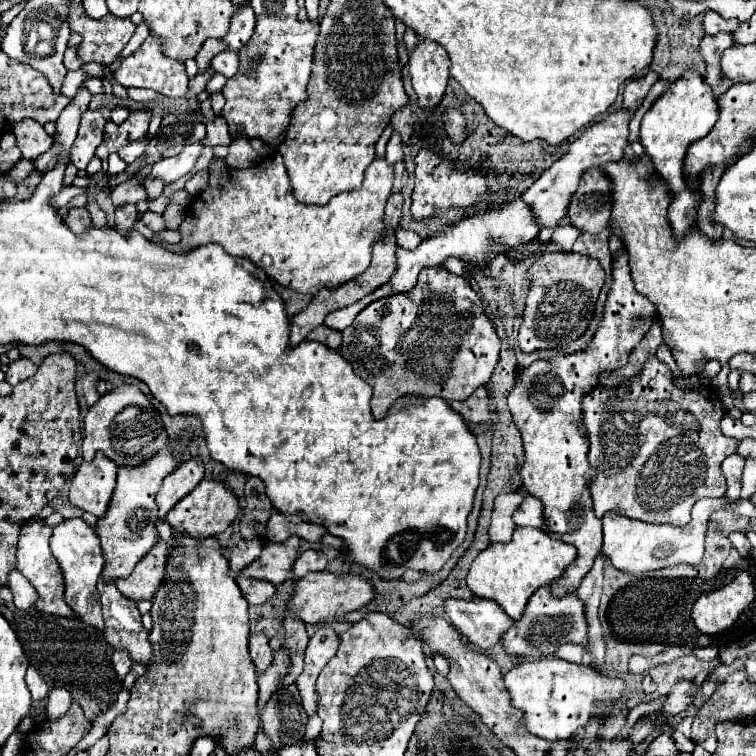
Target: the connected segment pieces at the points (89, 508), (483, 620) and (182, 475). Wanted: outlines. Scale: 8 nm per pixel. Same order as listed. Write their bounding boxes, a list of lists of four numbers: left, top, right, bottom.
[[68,453,116,517],[444,599,512,651],[156,457,204,519]]

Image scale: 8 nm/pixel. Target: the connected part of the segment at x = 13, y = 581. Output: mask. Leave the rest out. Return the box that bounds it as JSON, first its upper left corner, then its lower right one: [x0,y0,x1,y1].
[8,570,38,609]

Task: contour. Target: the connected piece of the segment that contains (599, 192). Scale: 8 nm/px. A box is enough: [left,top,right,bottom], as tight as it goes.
[568,167,610,233]

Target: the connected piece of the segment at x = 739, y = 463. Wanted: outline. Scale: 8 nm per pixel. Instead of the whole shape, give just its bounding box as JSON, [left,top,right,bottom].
[722,453,744,499]

